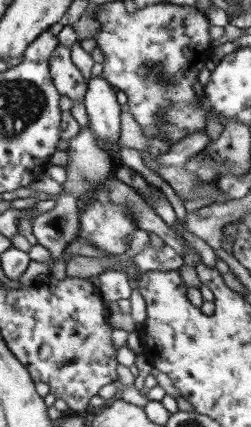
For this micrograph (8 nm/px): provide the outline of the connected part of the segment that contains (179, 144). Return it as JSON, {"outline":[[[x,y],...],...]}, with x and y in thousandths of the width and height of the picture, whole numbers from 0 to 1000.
{"outline":[[[817,304],[757,309],[749,319],[685,333],[677,351],[661,361],[622,363],[622,377],[661,391],[725,389],[737,377],[797,358],[829,333],[837,333],[837,323]]]}

